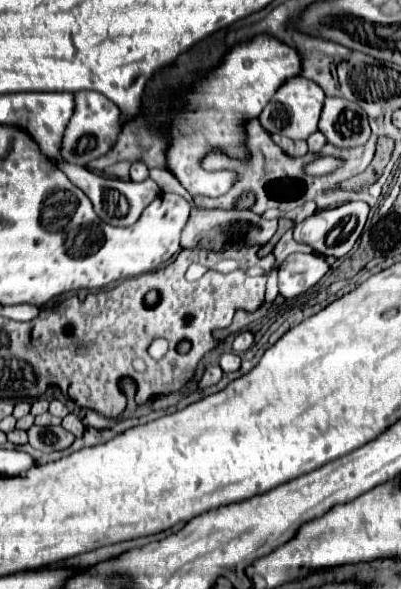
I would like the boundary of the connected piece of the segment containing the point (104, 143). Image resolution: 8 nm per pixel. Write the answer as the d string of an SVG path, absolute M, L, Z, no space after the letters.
M81 91L81 93L75 93L75 113L65 129L65 135L63 135L63 143L61 143L61 159L65 163L71 163L71 165L81 165L85 167L89 161L105 155L117 135L121 133L121 125L119 125L119 107L109 101L105 95L97 93L97 91Z

